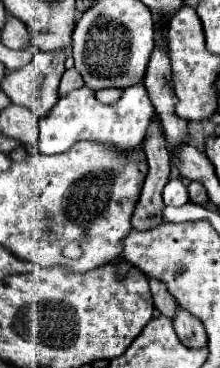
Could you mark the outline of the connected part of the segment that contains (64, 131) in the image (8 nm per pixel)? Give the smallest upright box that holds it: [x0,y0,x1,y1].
[36,85,156,155]

